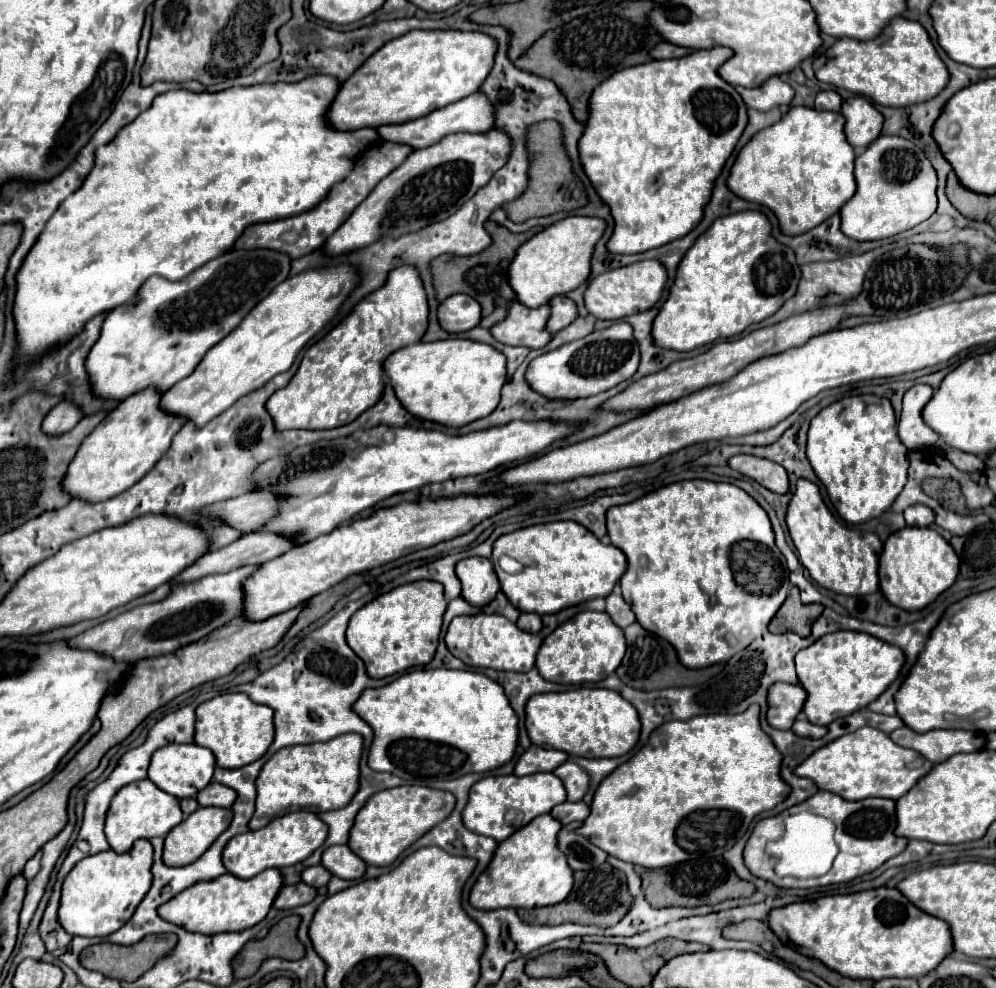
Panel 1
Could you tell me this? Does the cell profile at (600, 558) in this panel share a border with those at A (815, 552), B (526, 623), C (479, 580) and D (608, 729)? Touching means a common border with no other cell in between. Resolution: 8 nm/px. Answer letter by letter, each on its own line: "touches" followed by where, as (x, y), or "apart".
A: apart
B: touches (532, 612)
C: touches (496, 573)
D: apart

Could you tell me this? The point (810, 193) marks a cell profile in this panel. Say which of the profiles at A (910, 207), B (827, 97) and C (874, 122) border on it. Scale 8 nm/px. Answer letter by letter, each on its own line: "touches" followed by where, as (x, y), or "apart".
A: touches (855, 182)
B: touches (825, 109)
C: touches (844, 132)

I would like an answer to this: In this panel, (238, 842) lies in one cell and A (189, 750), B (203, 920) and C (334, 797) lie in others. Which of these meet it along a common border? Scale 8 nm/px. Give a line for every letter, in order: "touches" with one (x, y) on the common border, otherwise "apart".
A: apart
B: touches (253, 875)
C: touches (285, 815)

